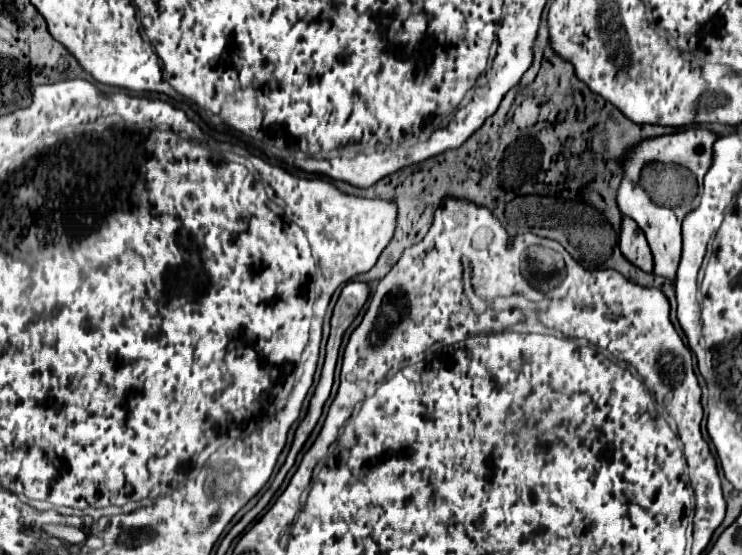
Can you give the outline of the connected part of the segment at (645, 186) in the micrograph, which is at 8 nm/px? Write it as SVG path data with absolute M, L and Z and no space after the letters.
M689 128L675 134L645 140L623 158L623 182L619 186L619 208L643 230L655 260L655 274L675 280L681 258L681 224L685 214L697 208L701 184L713 162L713 144L719 136L707 128Z

